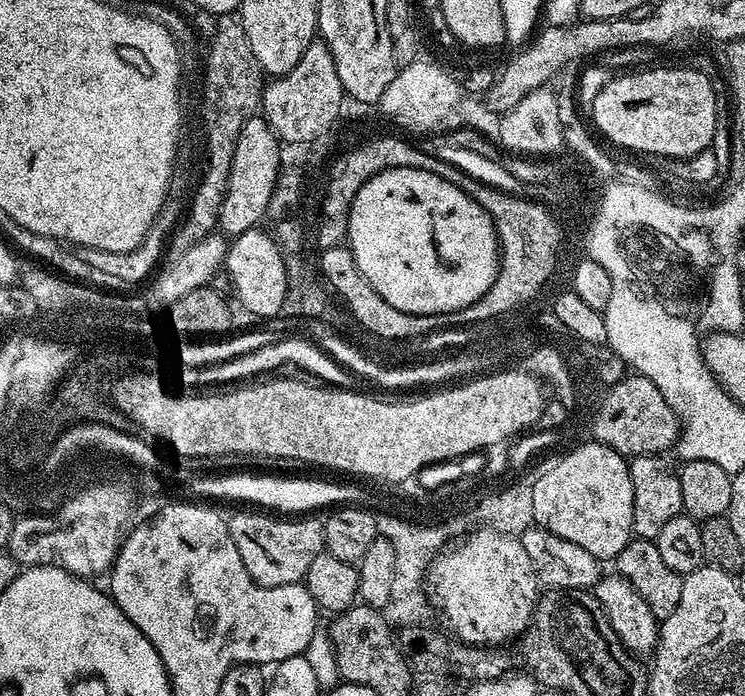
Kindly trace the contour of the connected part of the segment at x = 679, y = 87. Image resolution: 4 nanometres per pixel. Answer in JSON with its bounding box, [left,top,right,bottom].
[590,66,716,160]

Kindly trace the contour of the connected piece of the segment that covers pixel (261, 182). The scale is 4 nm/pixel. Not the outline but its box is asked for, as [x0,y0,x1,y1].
[219,115,282,238]

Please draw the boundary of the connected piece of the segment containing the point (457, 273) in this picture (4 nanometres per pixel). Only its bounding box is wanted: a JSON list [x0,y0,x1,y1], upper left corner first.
[347,166,500,316]

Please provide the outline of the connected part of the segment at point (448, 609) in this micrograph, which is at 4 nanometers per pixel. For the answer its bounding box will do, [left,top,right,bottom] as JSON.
[427,536,538,646]

